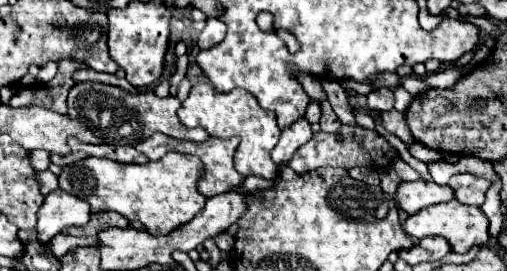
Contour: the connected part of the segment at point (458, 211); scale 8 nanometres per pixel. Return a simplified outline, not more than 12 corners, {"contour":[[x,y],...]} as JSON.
{"contour":[[456,199],[402,223],[410,237],[446,237],[454,253],[490,241],[486,215]]}

